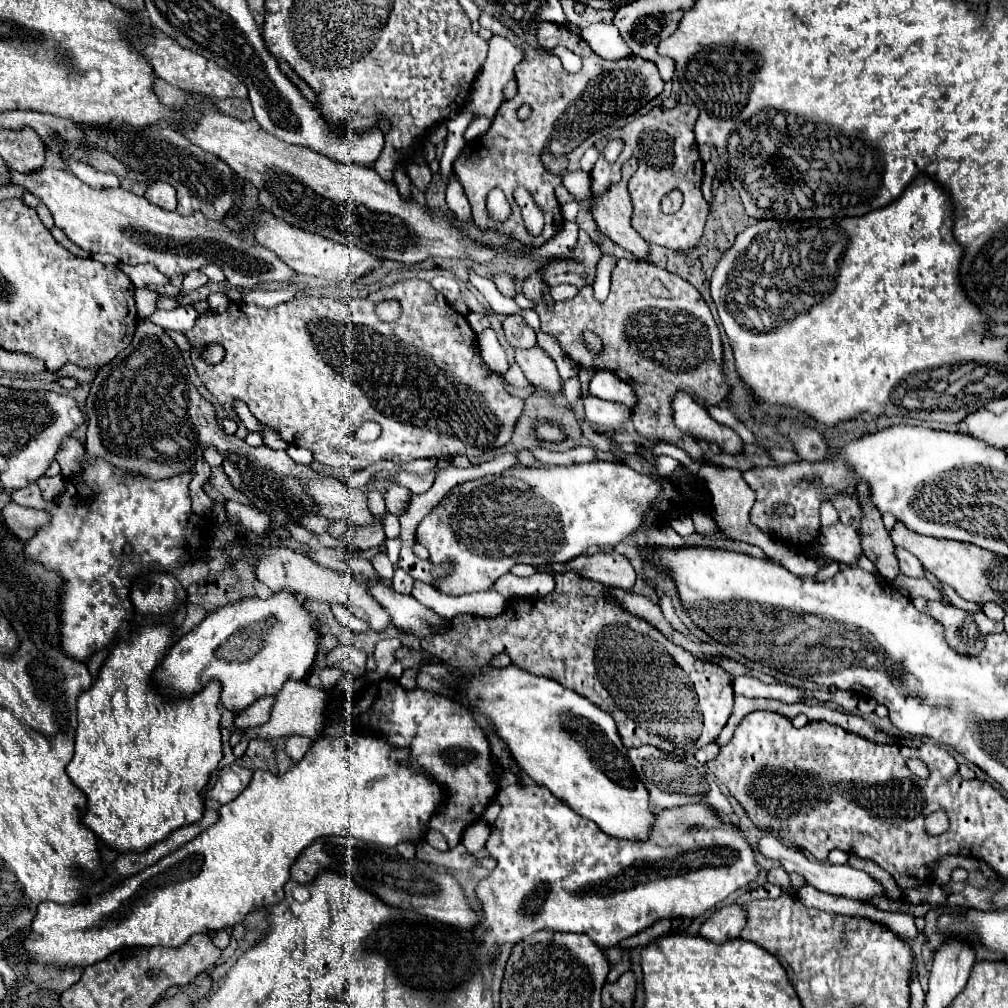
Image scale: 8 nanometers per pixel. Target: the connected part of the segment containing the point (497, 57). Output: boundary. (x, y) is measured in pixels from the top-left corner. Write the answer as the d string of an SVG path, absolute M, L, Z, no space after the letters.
M495 34L491 40L489 40L489 56L477 76L477 80L473 82L473 92L471 92L471 98L469 98L469 104L467 104L467 110L473 114L473 116L489 116L493 118L499 110L499 106L503 104L503 86L515 78L515 64L525 56L525 50L513 42L509 42L505 36L499 36Z

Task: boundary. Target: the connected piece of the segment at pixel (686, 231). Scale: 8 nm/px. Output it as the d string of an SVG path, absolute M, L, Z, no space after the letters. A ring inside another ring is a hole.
M685 104L675 106L671 110L653 108L649 114L639 116L635 122L623 126L619 130L619 138L623 140L623 152L615 164L605 162L603 158L597 160L591 172L591 188L593 192L603 192L609 184L621 180L621 166L629 158L639 160L637 172L629 180L629 196L633 204L631 226L637 230L641 238L649 244L659 244L665 248L675 250L689 250L699 244L703 226L709 214L709 206L701 194L701 176L703 176L703 160L697 152L693 126L697 120L697 106ZM673 188L679 188L685 196L685 202L679 212L675 214L661 214L659 200Z

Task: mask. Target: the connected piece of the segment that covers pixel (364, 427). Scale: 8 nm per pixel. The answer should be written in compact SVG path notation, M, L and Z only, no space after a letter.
M367 421L361 425L359 430L357 430L357 441L361 443L374 441L379 438L380 434L380 425L373 421Z

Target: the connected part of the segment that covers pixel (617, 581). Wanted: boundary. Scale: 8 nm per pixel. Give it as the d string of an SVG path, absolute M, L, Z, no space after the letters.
M609 550L609 552L597 552L597 554L581 554L573 560L575 572L579 572L585 578L593 578L595 582L601 582L603 586L631 590L635 584L635 570L627 556Z

